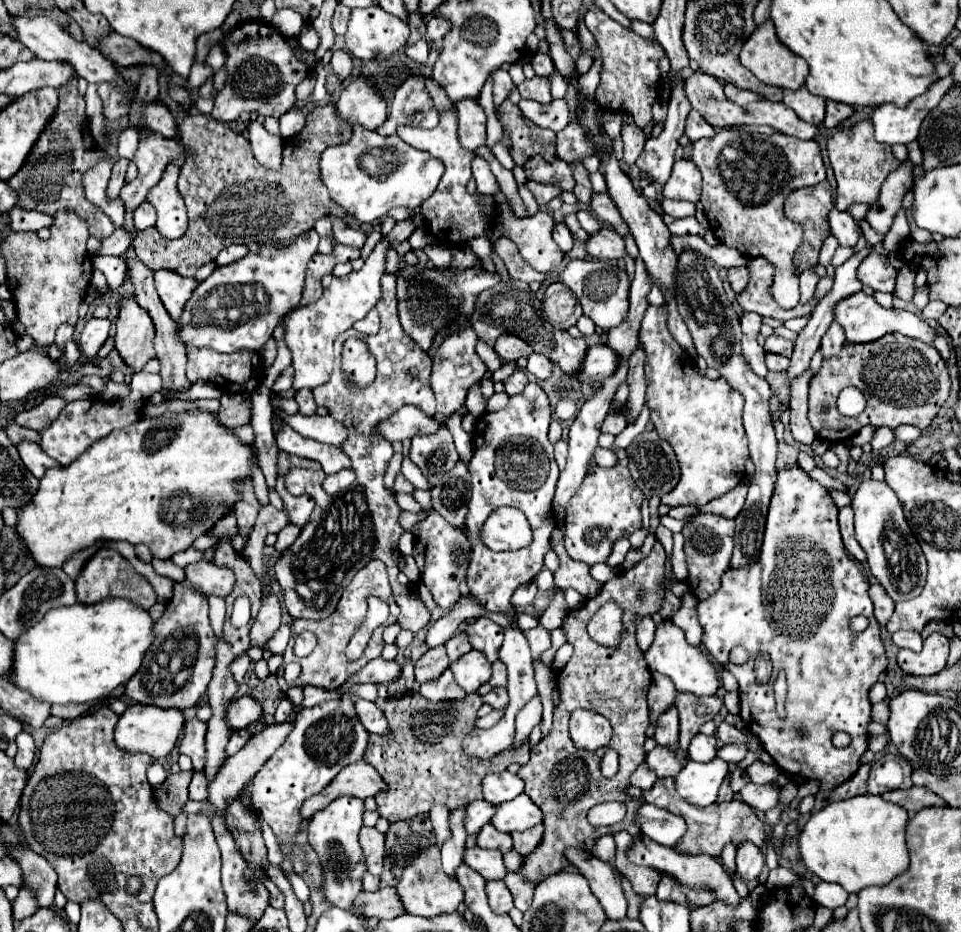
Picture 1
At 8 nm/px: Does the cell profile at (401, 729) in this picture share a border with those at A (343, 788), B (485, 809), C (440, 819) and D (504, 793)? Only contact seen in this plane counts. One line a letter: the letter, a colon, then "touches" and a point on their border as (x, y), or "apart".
A: touches (380, 776)
B: touches (472, 801)
C: touches (439, 803)
D: touches (484, 777)

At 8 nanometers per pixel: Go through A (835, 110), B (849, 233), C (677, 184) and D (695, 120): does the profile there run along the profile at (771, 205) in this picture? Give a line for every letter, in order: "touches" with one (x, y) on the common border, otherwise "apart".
A: apart
B: apart
C: touches (701, 177)
D: touches (706, 137)

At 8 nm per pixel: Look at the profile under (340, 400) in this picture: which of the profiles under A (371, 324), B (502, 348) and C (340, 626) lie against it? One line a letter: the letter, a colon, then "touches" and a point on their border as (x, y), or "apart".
A: touches (374, 333)
B: apart
C: touches (349, 582)

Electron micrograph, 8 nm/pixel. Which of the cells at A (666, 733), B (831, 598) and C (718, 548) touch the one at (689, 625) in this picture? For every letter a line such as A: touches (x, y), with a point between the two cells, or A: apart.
A: apart
B: touches (698, 621)
C: touches (693, 593)

